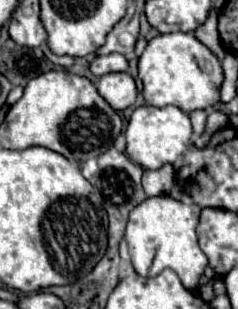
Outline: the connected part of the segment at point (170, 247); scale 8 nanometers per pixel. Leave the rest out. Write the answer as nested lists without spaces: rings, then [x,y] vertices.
[[[167,194],[145,198],[139,206],[135,206],[125,228],[125,242],[129,246],[129,256],[135,272],[139,276],[157,276],[161,270],[171,268],[177,272],[187,290],[195,290],[199,276],[207,266],[207,256],[199,248],[195,234],[199,214],[201,208],[197,204],[179,202]]]

